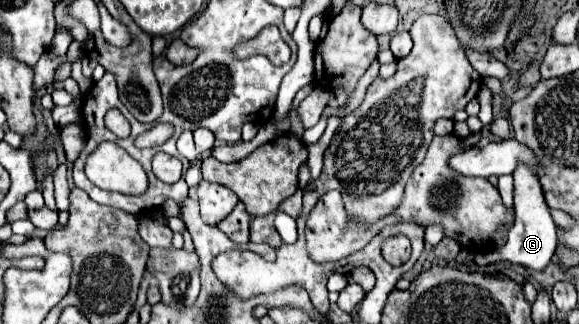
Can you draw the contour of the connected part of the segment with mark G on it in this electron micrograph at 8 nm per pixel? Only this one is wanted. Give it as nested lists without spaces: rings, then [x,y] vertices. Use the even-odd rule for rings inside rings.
[[[518,164],[518,168],[514,170],[514,212],[516,212],[516,222],[508,232],[506,244],[496,248],[494,252],[478,252],[474,262],[478,266],[490,266],[500,260],[510,260],[510,262],[518,262],[532,270],[544,270],[550,258],[554,256],[554,250],[558,244],[556,224],[544,200],[540,180],[534,176],[534,172],[530,172],[530,168],[526,168],[526,164]]]

